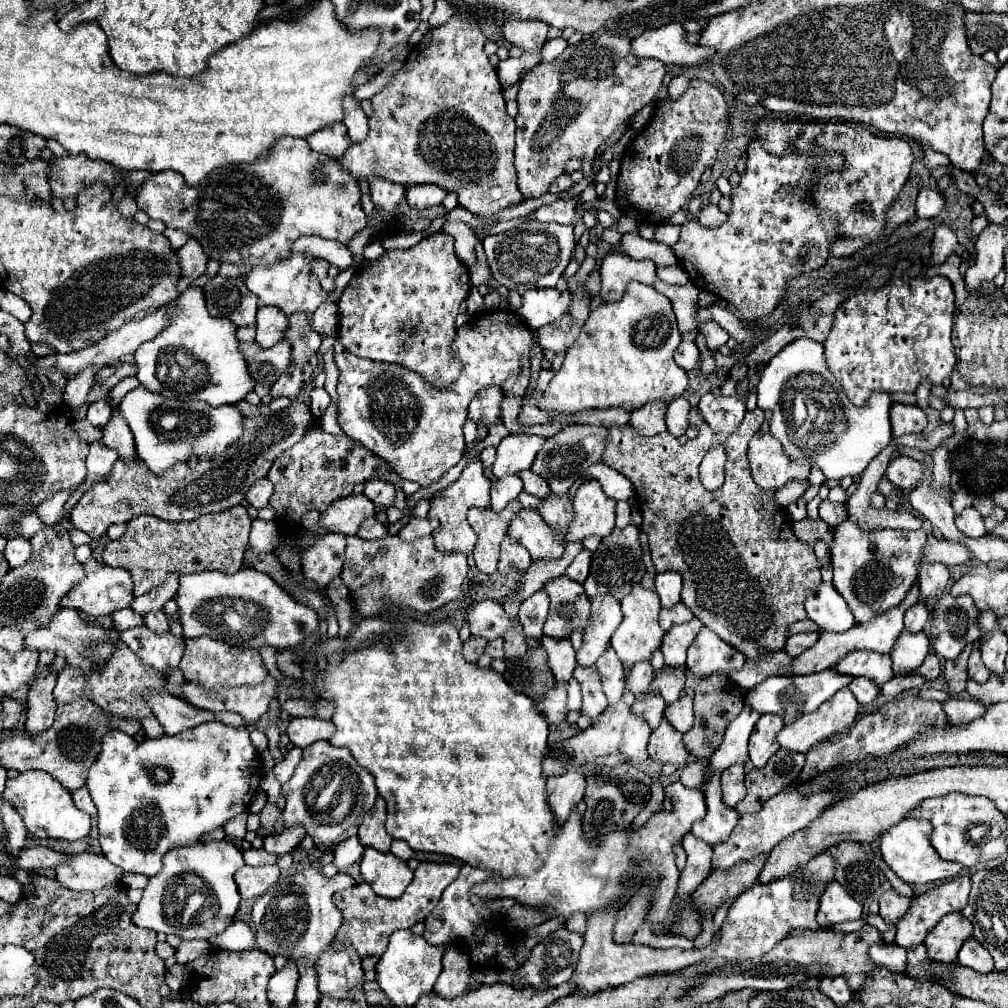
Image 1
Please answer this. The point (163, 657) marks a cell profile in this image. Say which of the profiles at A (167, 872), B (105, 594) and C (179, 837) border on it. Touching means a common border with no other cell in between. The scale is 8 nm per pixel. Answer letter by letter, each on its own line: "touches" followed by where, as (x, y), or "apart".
A: apart
B: apart
C: apart

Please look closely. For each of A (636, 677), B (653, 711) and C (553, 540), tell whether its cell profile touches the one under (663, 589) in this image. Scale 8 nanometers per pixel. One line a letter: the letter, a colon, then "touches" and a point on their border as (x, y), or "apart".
A: apart
B: apart
C: apart

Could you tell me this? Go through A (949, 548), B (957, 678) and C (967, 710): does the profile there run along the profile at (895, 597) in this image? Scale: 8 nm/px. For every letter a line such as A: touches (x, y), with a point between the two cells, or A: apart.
A: touches (921, 552)
B: apart
C: apart

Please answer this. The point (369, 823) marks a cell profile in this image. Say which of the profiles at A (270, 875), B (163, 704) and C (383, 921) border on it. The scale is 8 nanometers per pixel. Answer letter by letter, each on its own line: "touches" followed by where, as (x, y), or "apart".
A: apart
B: apart
C: apart

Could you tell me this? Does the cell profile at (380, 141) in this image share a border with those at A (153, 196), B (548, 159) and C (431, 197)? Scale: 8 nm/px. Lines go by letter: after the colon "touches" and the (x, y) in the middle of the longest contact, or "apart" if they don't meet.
A: touches (346, 169)
B: touches (514, 160)
C: touches (430, 183)

